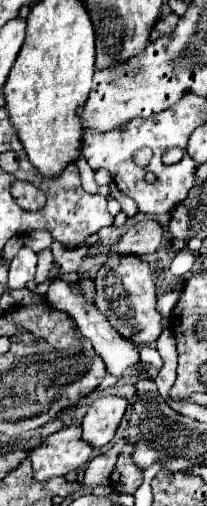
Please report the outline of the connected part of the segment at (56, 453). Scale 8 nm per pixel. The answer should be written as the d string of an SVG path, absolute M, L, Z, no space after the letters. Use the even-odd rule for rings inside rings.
M68 426L54 432L30 454L34 478L38 482L48 482L48 478L66 476L72 470L80 470L86 462L90 462L92 450L94 448L82 440L80 426Z

